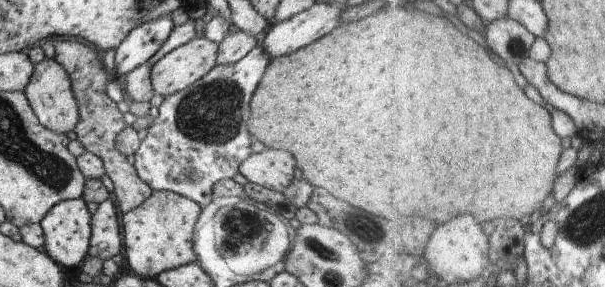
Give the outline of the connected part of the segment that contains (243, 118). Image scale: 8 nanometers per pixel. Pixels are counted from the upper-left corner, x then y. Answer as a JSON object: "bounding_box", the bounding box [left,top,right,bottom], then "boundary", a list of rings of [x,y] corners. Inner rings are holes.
{"bounding_box":[132,45,270,208],"boundary":[[[256,45],[243,59],[232,64],[217,64],[193,85],[167,96],[158,107],[159,115],[147,128],[147,136],[133,154],[132,166],[139,179],[152,190],[169,190],[183,194],[202,208],[211,203],[213,185],[223,179],[233,178],[238,173],[239,166],[252,154],[251,145],[255,139],[248,130],[250,101],[270,60],[265,48]],[[191,173],[199,175],[198,180],[192,180],[189,177]]]}

